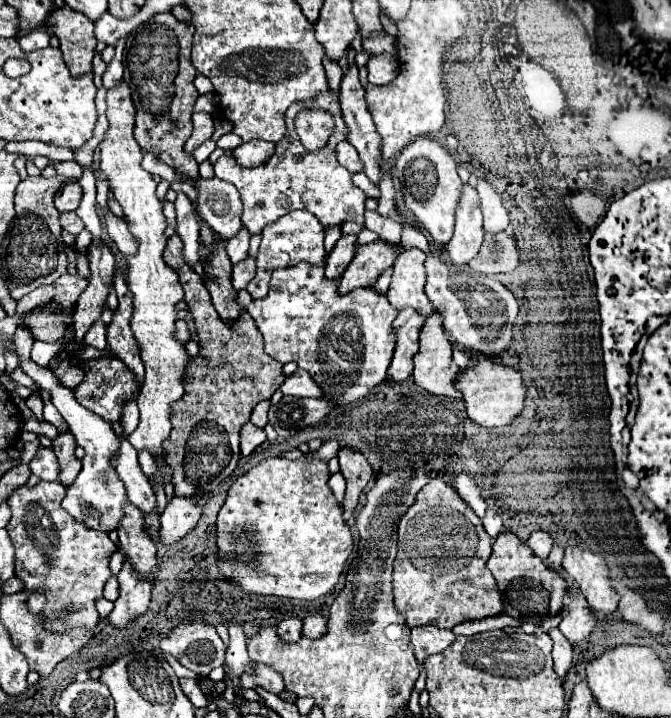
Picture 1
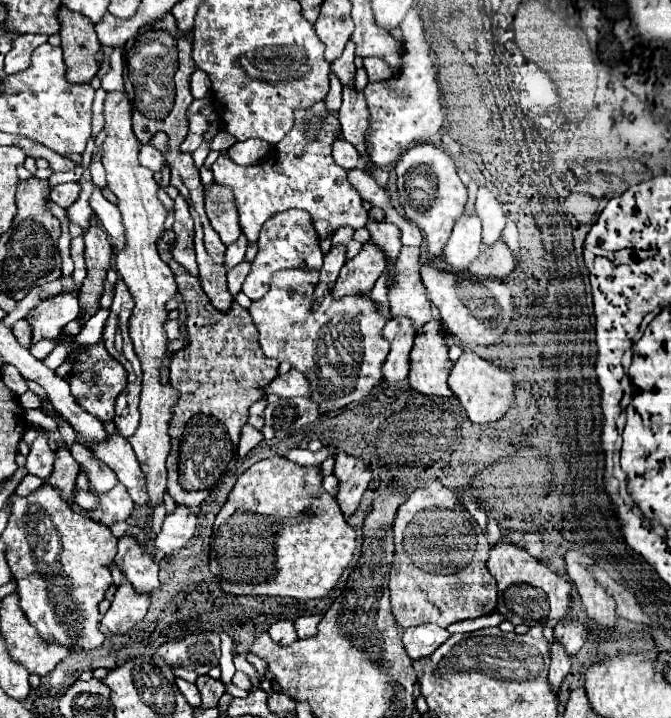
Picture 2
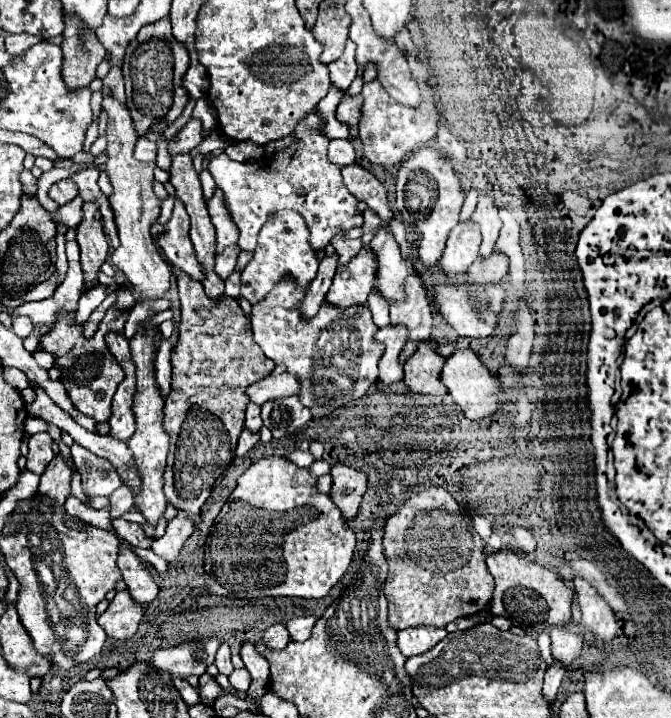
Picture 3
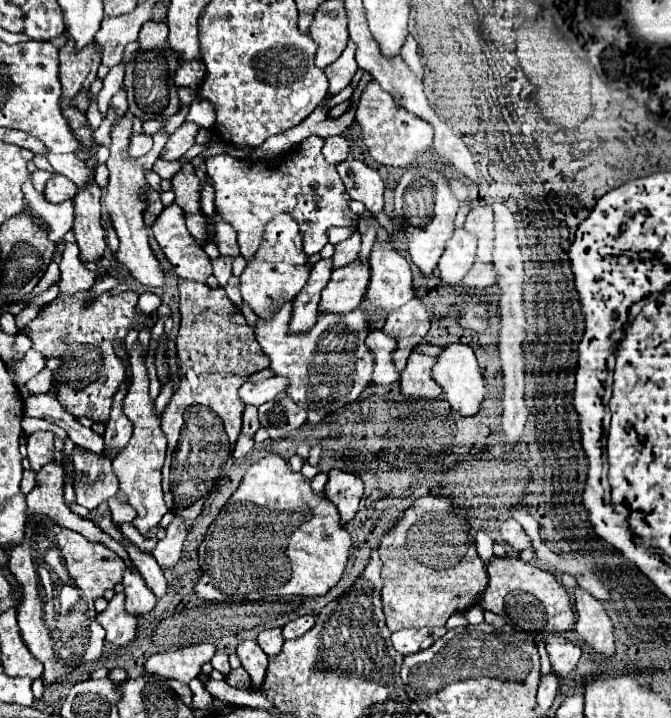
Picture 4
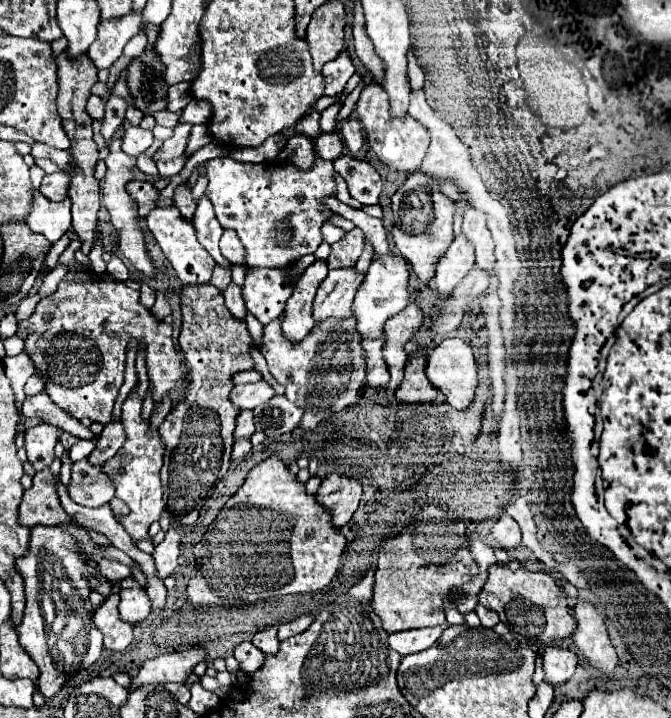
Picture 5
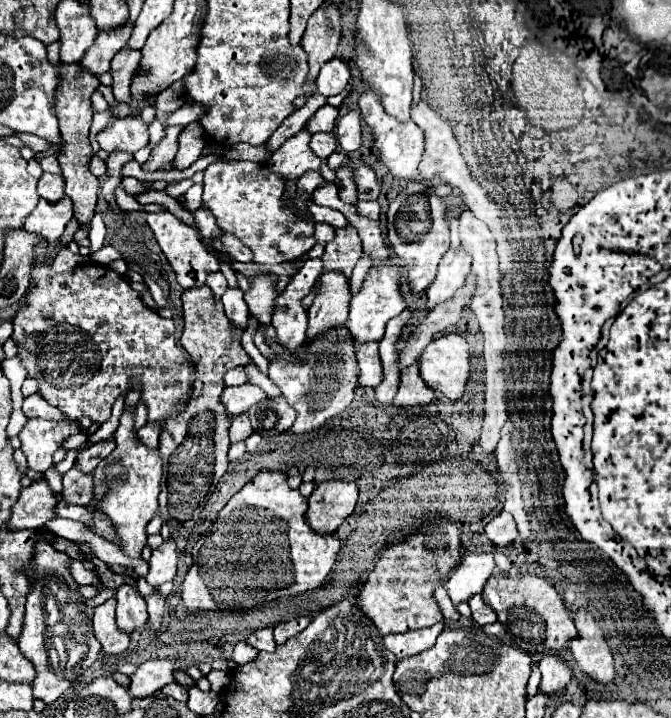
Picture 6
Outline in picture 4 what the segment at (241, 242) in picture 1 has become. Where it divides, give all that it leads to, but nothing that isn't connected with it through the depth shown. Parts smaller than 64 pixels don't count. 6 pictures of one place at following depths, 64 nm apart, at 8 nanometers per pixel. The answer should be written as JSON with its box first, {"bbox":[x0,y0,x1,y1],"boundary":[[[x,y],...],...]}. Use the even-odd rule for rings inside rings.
{"bbox":[212,256,232,286],"boundary":[[[220,256],[220,258],[212,260],[212,268],[214,268],[214,276],[218,278],[220,286],[226,286],[228,278],[232,276],[232,258]]]}

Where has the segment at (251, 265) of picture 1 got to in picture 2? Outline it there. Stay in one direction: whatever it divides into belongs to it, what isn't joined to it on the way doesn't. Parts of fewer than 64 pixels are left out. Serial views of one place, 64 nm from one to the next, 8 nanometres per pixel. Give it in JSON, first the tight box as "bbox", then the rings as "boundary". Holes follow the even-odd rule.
{"bbox":[228,260,250,296],"boundary":[[[246,260],[240,262],[238,266],[234,266],[232,270],[228,270],[228,290],[230,290],[230,294],[236,296],[242,290],[242,284],[244,284],[248,272],[250,272],[250,262],[246,262]]]}

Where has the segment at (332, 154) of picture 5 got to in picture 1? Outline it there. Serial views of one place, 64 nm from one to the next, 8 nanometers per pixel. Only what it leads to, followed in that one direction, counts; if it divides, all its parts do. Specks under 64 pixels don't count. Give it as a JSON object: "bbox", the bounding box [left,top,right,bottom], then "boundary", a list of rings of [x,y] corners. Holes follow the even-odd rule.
{"bbox":[336,142,362,172],"boundary":[[[340,142],[340,146],[336,148],[338,152],[338,162],[348,168],[350,172],[362,172],[362,162],[360,162],[360,156],[356,152],[356,148],[350,144],[350,142]]]}

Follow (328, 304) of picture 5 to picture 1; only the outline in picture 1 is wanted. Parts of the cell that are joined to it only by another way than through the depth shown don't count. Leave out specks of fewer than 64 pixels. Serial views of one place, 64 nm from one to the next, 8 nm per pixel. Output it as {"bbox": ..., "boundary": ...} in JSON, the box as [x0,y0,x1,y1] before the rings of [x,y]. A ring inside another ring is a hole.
{"bbox":[340,240,404,294],"boundary":[[[384,240],[360,246],[356,258],[340,278],[340,292],[344,294],[360,286],[372,286],[386,268],[394,266],[394,260],[402,252],[404,252],[402,244],[390,244]]]}

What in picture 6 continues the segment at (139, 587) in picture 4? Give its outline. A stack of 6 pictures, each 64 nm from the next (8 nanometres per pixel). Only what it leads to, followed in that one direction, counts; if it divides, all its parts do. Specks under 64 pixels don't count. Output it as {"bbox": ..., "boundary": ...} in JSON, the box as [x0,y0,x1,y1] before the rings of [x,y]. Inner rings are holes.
{"bbox":[116,584,148,632],"boundary":[[[122,584],[116,590],[116,622],[120,624],[122,630],[134,632],[148,620],[146,612],[146,600],[144,596],[132,586],[132,584]]]}

